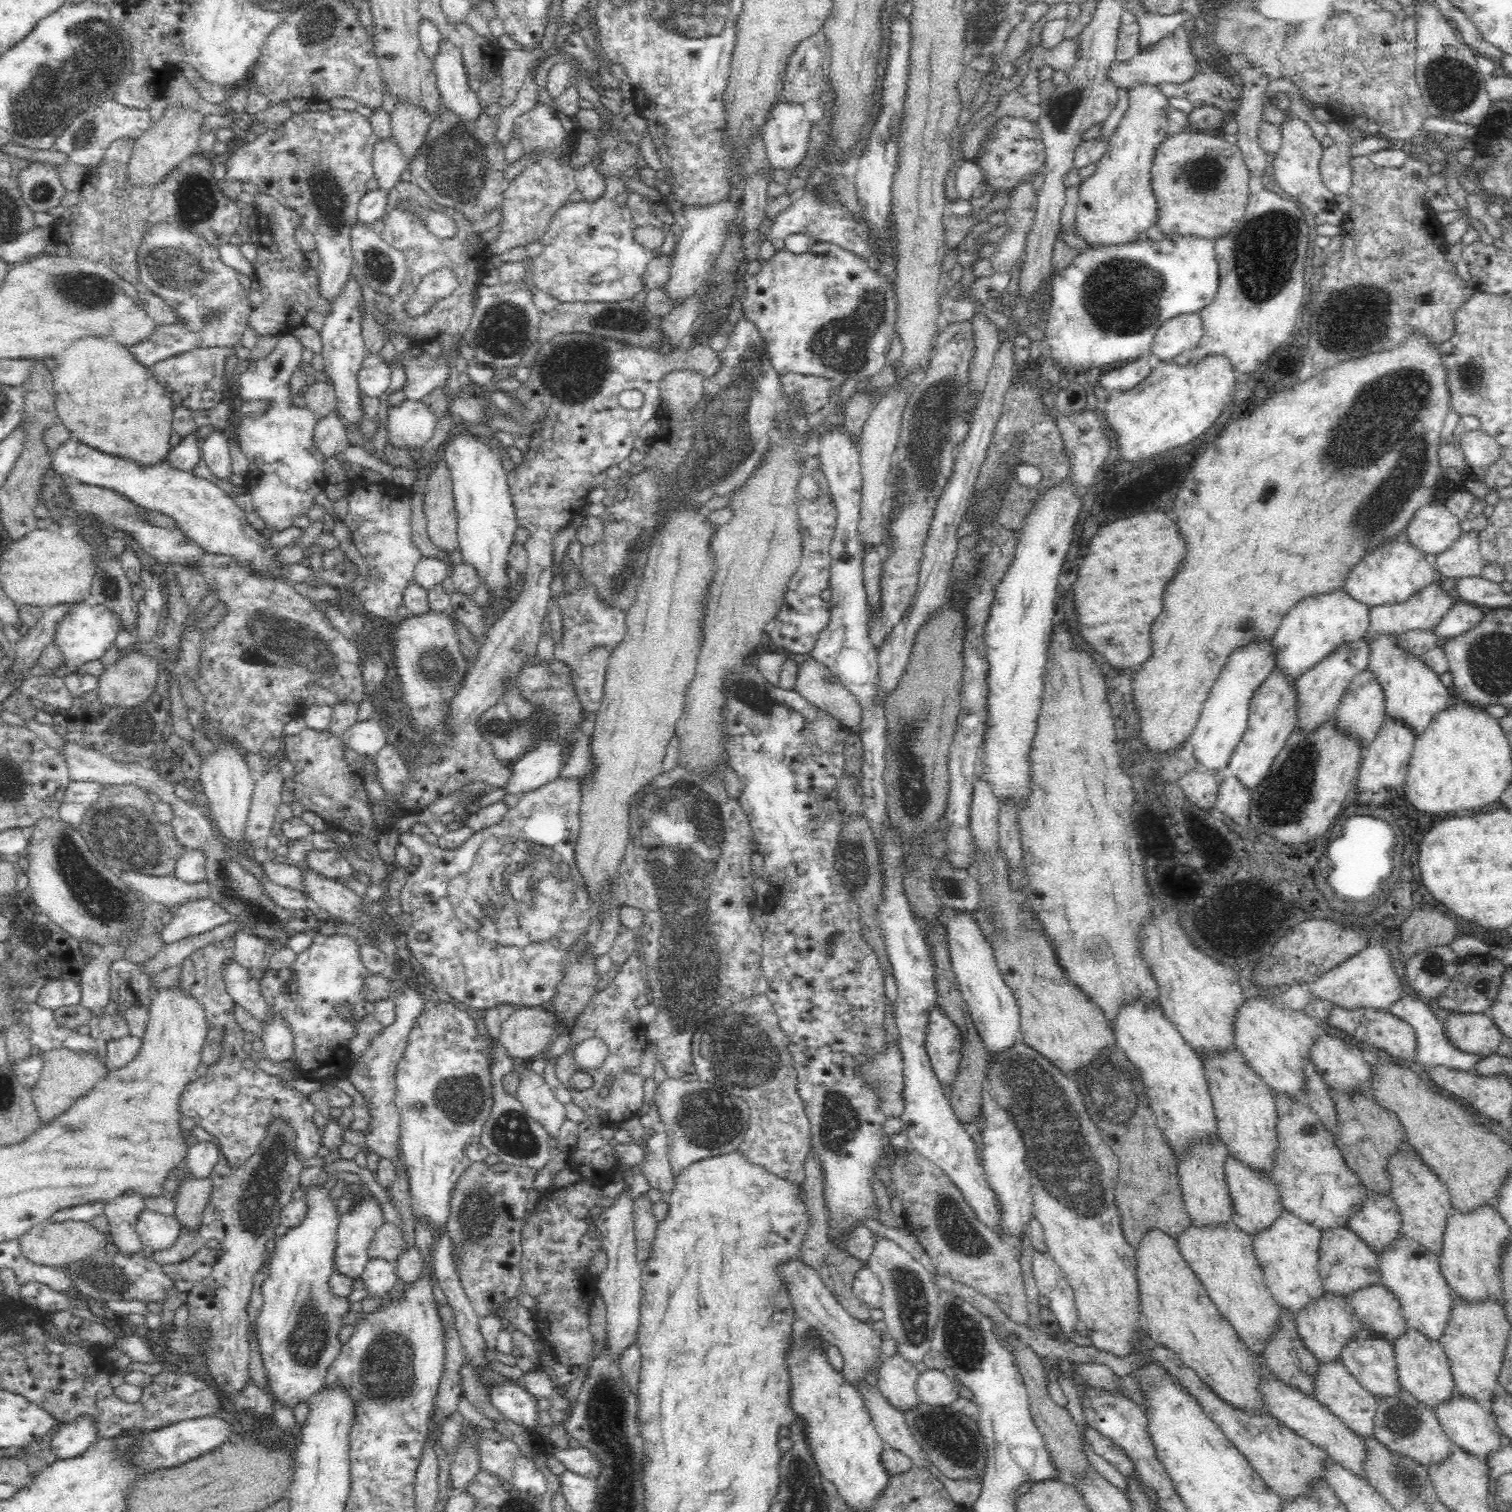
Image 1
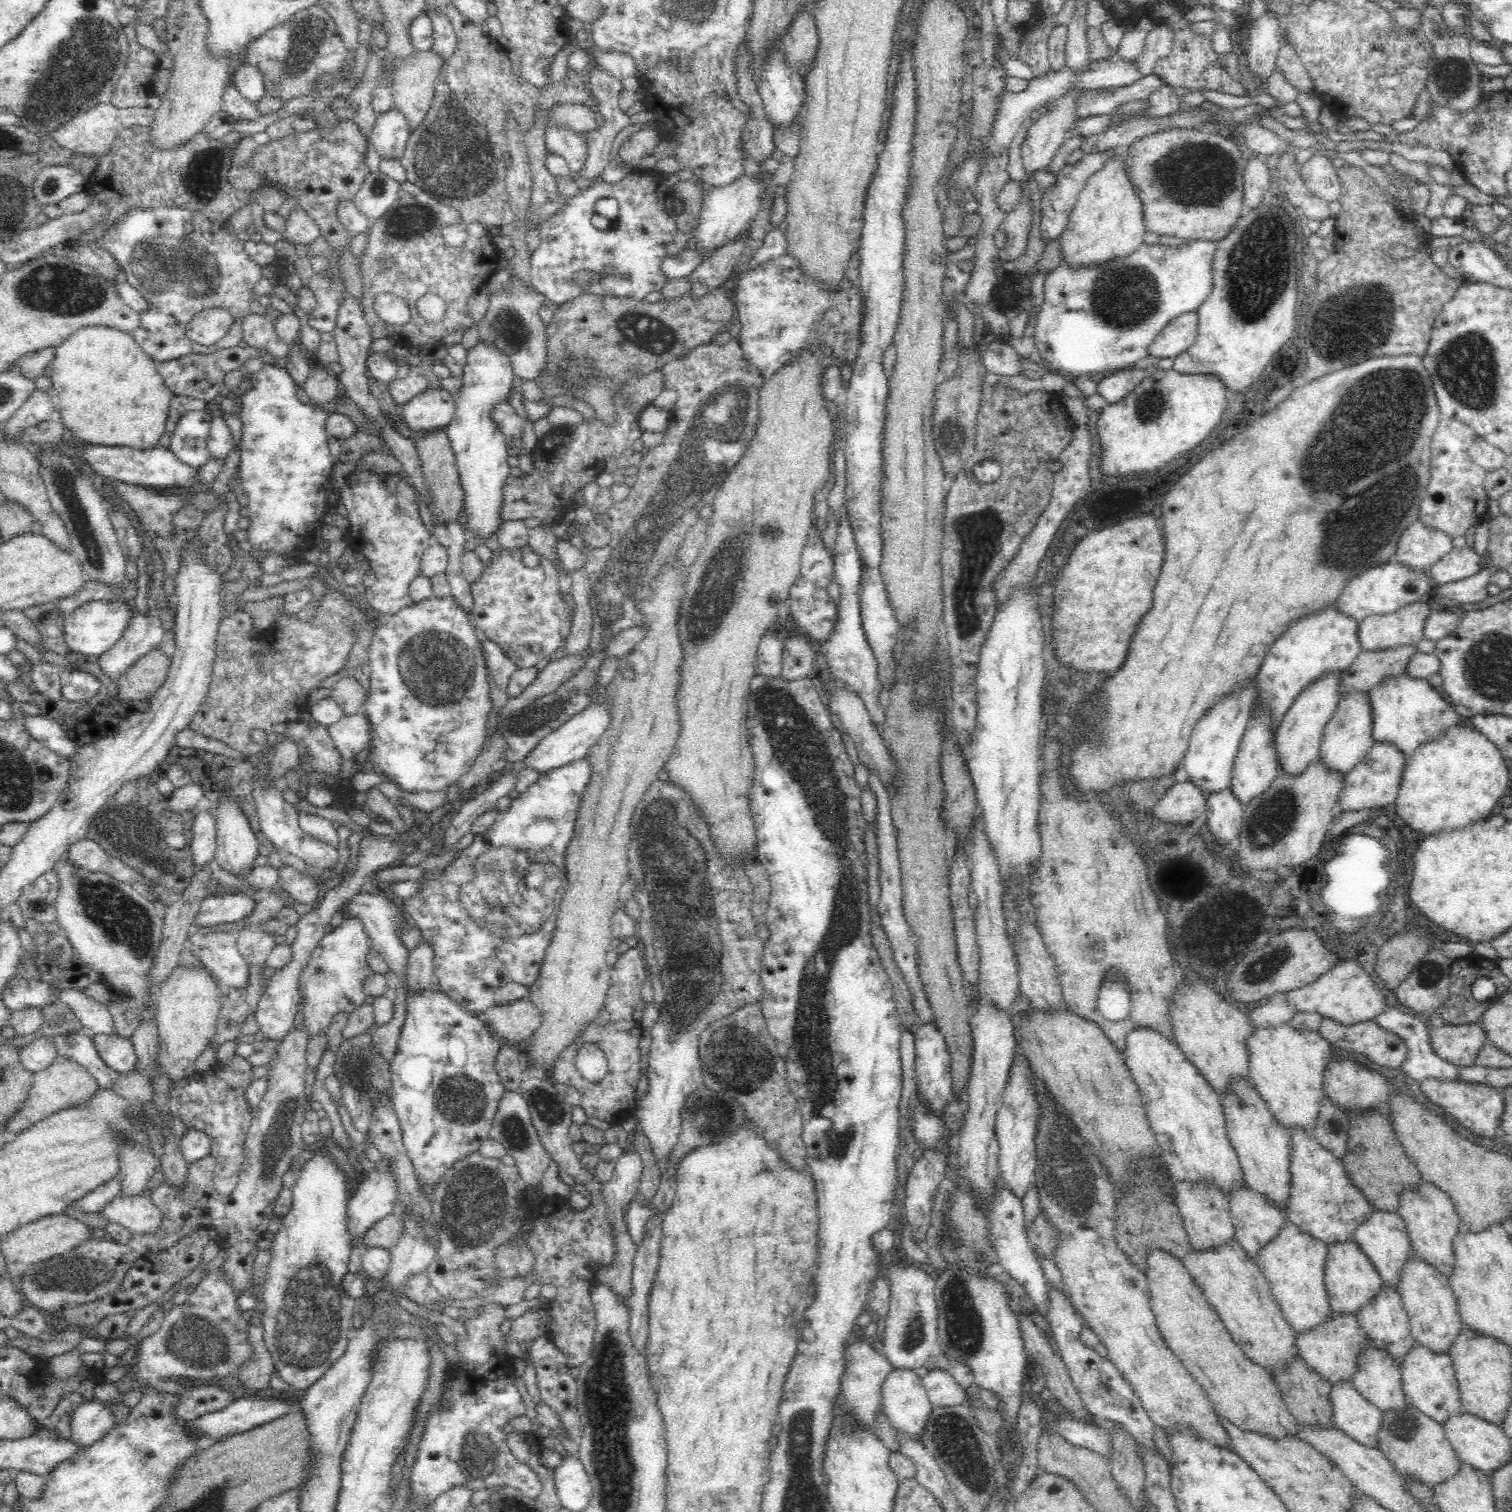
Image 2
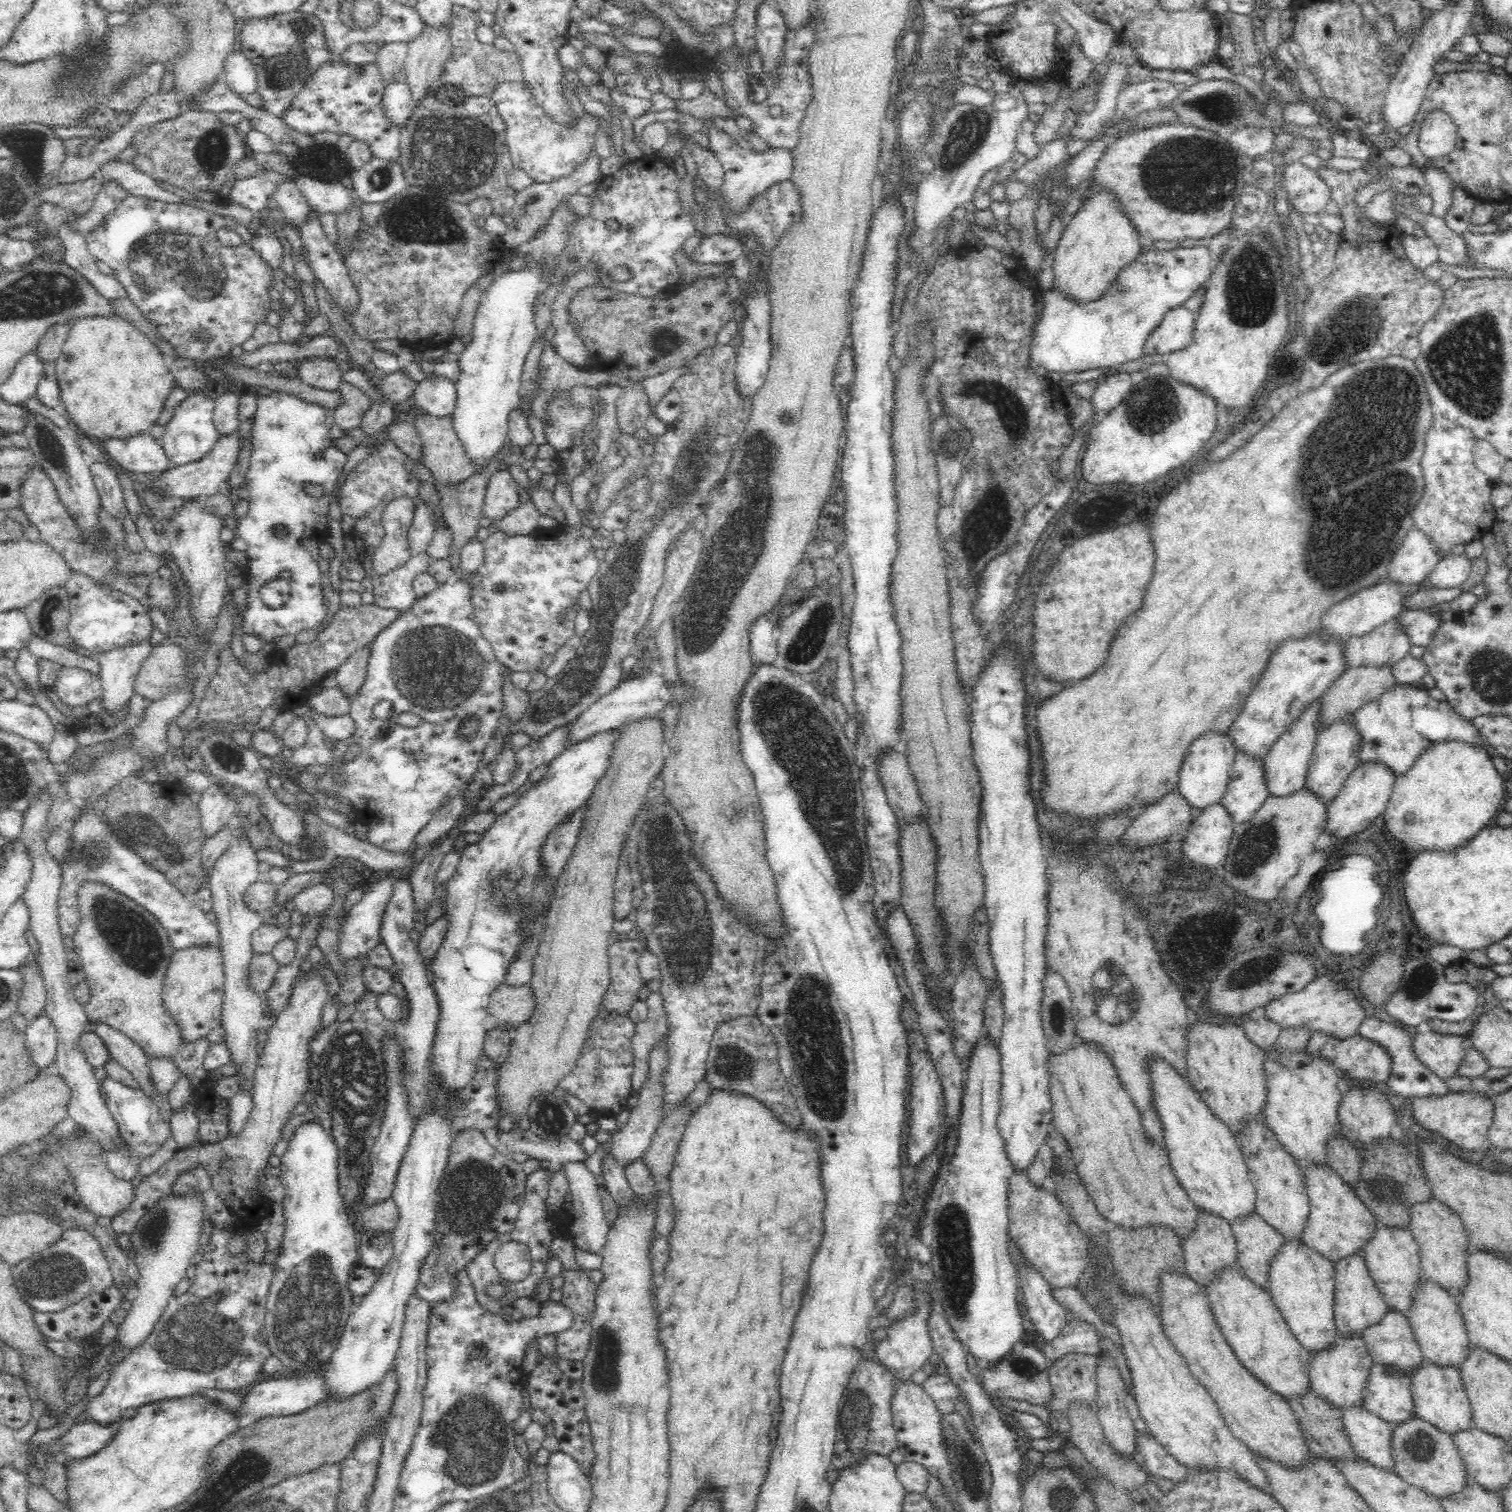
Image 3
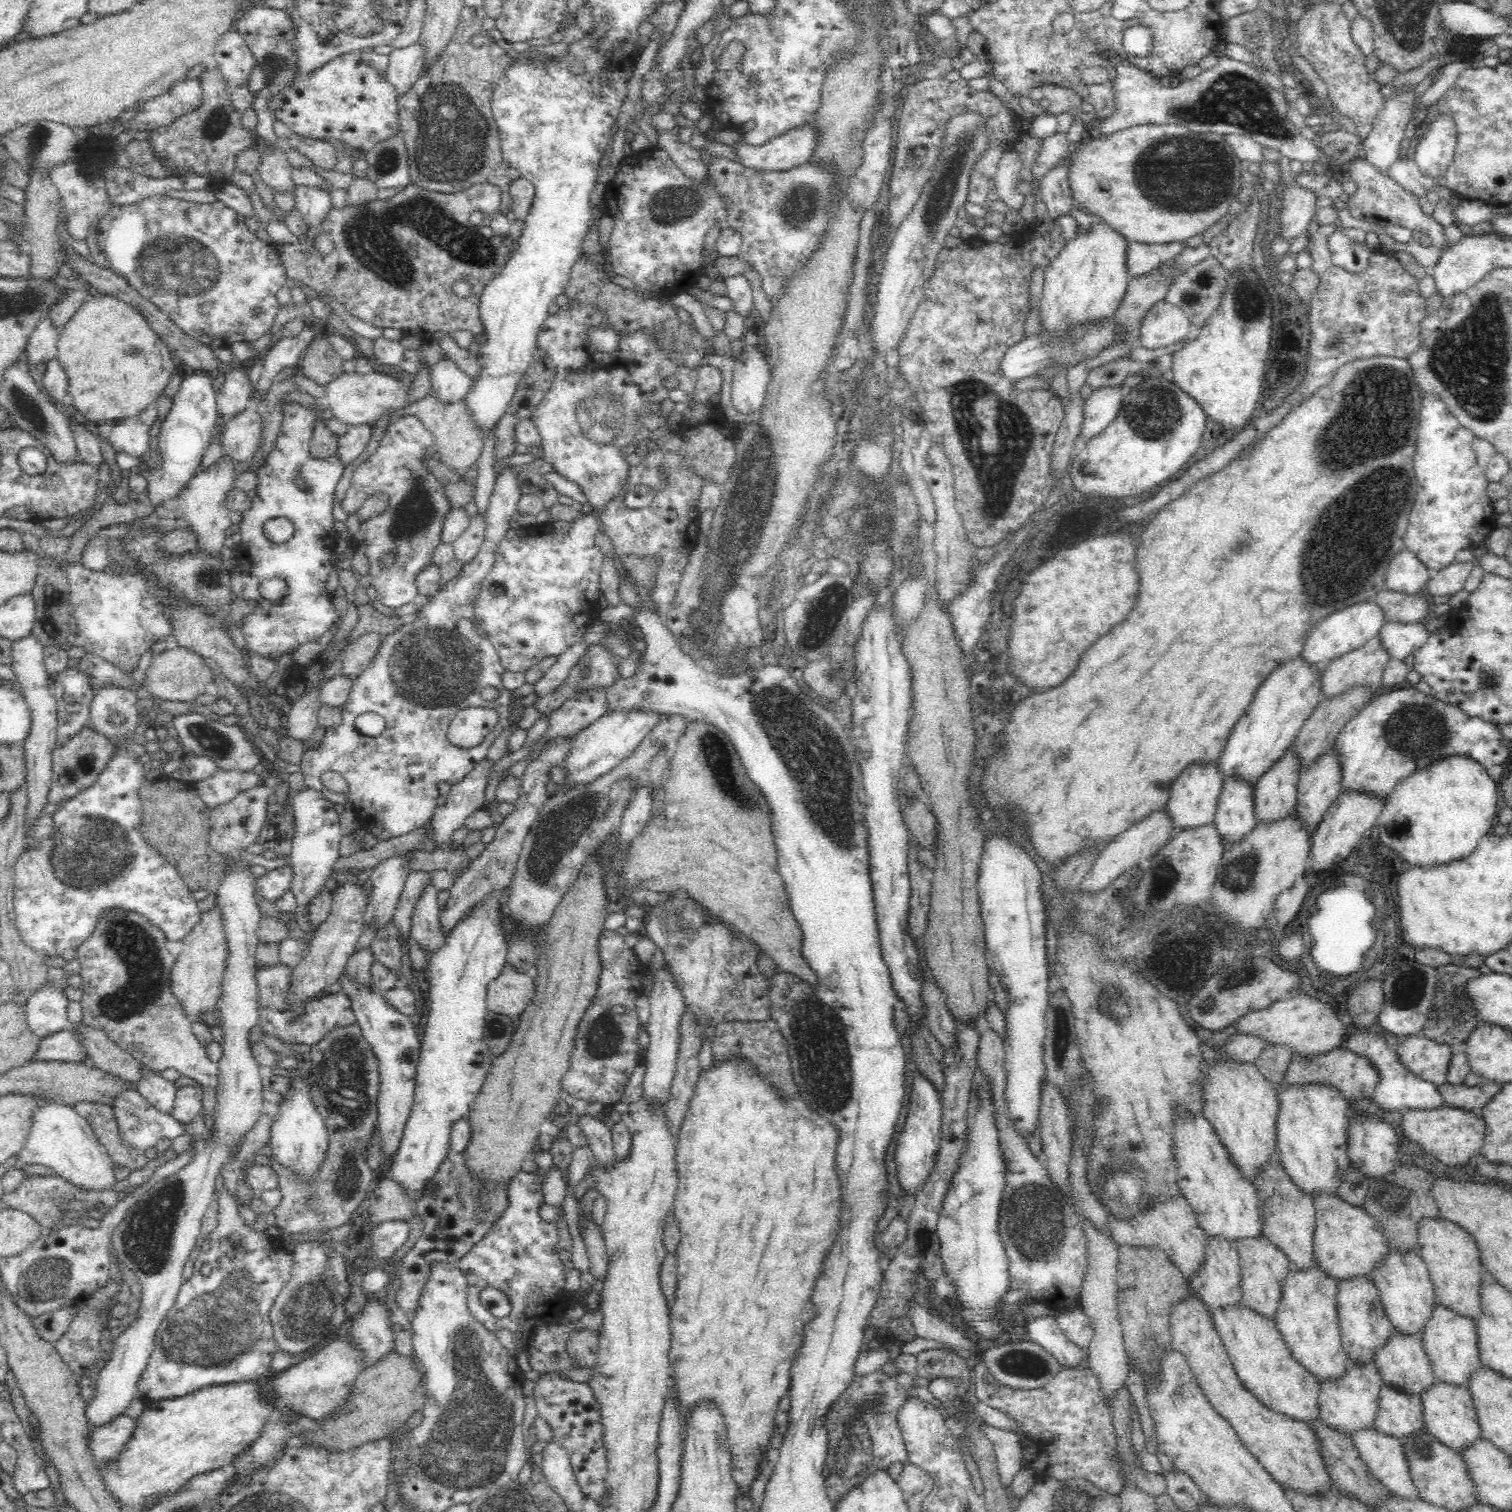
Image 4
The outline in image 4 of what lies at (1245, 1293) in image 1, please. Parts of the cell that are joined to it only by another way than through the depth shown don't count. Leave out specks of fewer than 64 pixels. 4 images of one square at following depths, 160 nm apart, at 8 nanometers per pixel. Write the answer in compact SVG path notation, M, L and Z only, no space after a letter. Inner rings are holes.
M1246 1299L1223 1307L1210 1306L1209 1311L1238 1377L1257 1398L1273 1410L1288 1413L1303 1422L1319 1416L1319 1378L1294 1359L1275 1319L1252 1309Z

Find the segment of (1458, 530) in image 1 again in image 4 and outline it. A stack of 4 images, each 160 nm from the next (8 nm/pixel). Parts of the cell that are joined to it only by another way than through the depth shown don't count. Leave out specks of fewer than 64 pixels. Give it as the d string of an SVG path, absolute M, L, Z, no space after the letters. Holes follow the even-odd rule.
M1404 547L1390 561L1385 588L1406 594L1422 592L1432 575L1420 557Z

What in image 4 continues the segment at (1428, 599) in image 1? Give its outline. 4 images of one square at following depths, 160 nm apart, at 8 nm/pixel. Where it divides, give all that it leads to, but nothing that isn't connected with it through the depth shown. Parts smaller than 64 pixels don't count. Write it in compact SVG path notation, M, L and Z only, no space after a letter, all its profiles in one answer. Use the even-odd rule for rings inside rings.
M1379 634L1366 641L1360 648L1334 657L1323 667L1322 693L1324 698L1341 693L1356 683L1368 687L1382 687L1386 664L1392 660L1390 651Z

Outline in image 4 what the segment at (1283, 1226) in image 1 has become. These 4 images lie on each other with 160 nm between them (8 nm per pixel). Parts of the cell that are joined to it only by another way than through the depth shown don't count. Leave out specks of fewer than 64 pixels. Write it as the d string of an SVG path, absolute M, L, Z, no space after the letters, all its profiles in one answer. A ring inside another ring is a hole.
M1314 1262L1307 1267L1291 1264L1279 1282L1281 1297L1274 1318L1276 1325L1284 1335L1284 1340L1288 1343L1294 1359L1306 1365L1306 1368L1319 1379L1341 1375L1348 1358L1341 1345L1339 1331L1338 1281L1330 1273L1326 1273L1320 1263Z

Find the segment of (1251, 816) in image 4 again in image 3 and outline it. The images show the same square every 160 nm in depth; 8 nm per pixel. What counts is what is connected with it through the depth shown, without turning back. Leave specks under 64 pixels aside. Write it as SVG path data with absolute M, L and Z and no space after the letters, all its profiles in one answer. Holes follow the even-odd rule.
M1237 749L1230 782L1220 801L1230 811L1234 823L1248 820L1269 795L1264 759L1246 749Z

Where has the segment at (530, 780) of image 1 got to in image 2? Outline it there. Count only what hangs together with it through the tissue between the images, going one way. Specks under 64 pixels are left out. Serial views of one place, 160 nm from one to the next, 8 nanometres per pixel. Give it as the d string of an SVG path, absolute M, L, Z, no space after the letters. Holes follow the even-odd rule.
M592 703L577 716L562 724L561 728L541 738L540 742L523 758L523 766L542 776L584 758L587 750L602 736L608 723L610 723L610 717L608 717L605 703Z

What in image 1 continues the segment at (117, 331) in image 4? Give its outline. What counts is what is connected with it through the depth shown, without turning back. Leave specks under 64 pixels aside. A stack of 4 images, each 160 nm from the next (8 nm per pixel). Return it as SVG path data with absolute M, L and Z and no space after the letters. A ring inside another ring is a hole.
M80 338L74 344L70 344L64 352L55 357L56 366L51 370L53 378L53 391L55 395L55 407L59 414L60 422L64 423L68 430L78 437L80 443L94 448L96 451L102 452L106 455L118 457L118 459L126 459L130 463L136 463L140 468L156 467L158 464L166 463L170 452L173 450L170 446L170 434L173 432L173 410L170 397L165 393L165 390L156 382L156 379L151 375L150 369L144 366L139 366L127 348L119 346L115 342L110 342L105 338Z

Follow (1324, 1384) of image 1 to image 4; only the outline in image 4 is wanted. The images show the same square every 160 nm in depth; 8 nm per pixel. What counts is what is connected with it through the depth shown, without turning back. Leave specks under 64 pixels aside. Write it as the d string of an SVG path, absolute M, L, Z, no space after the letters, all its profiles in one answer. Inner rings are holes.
M1375 1426L1354 1430L1351 1436L1359 1456L1389 1492L1419 1496L1408 1473L1402 1438L1379 1432Z

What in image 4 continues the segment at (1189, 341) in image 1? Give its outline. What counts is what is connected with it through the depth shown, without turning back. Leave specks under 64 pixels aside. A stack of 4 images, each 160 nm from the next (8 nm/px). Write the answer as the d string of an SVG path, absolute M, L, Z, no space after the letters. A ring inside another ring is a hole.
M1165 299L1148 309L1138 329L1140 331L1138 340L1144 348L1150 350L1183 342L1194 332L1188 315Z

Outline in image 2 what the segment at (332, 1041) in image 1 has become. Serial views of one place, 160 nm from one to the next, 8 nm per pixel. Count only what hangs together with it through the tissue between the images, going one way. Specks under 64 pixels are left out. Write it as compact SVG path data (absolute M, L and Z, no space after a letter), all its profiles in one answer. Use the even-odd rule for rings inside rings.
M345 919L343 924L334 928L332 932L324 933L320 938L318 946L310 952L310 960L302 966L300 974L296 978L298 985L298 995L302 998L302 1025L308 1038L316 1036L326 1036L328 1026L334 1022L336 1014L352 1014L356 1008L360 1008L365 1003L364 993L366 978L373 974L367 962L368 952L371 949L370 938L364 933L364 927L360 921Z

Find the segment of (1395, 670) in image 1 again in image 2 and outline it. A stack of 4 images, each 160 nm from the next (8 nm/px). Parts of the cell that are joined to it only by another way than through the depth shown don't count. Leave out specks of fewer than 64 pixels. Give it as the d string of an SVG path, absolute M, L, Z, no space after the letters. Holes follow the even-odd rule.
M1406 672L1386 675L1368 691L1374 709L1374 742L1392 741L1407 757L1421 744L1442 736L1445 728L1463 720L1450 703L1442 698L1441 689L1435 688L1424 677L1414 677Z

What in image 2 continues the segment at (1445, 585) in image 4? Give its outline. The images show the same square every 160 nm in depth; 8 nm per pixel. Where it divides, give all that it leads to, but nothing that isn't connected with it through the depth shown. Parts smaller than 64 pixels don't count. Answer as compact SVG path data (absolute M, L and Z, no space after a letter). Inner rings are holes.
M1466 543L1462 548L1453 548L1428 568L1435 583L1443 585L1473 576L1483 569L1482 566L1482 555Z

